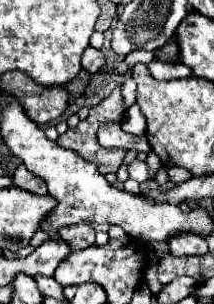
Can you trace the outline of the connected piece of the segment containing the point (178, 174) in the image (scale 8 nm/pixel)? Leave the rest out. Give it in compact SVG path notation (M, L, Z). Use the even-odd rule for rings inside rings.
M180 166L168 168L168 176L170 176L170 182L172 184L182 184L182 182L190 180L190 172L186 168L180 168Z

